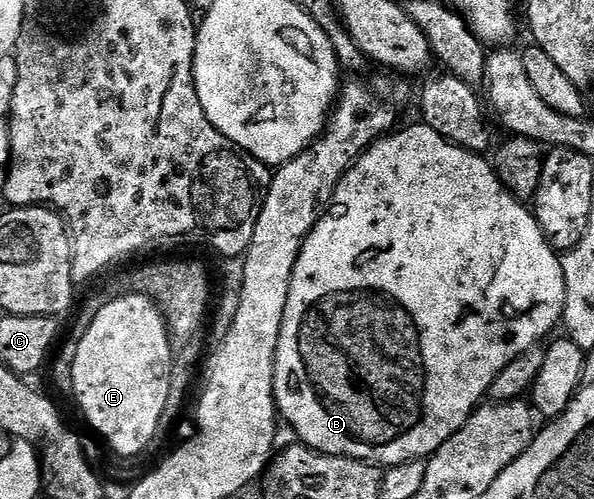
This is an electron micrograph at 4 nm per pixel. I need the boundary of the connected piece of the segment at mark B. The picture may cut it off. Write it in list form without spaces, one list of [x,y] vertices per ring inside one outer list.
[[[422,125],[398,131],[388,133],[378,139],[352,163],[350,169],[343,175],[343,180],[335,186],[335,194],[332,195],[327,210],[316,221],[314,229],[309,232],[307,240],[303,242],[303,247],[297,257],[297,265],[293,269],[293,277],[289,285],[289,301],[285,305],[281,337],[275,354],[275,406],[278,414],[282,418],[284,415],[288,425],[299,434],[296,435],[298,442],[326,455],[345,455],[348,459],[365,459],[368,463],[376,464],[384,469],[396,467],[405,461],[427,459],[434,455],[437,449],[441,449],[441,445],[445,445],[445,441],[449,441],[449,437],[453,437],[453,433],[457,433],[457,429],[461,429],[461,425],[465,425],[465,421],[475,412],[475,408],[484,402],[497,373],[501,373],[501,369],[505,369],[505,365],[509,365],[509,361],[513,361],[513,357],[525,353],[525,349],[542,344],[552,334],[550,331],[555,326],[557,328],[560,326],[565,309],[565,293],[567,292],[560,256],[555,248],[549,246],[547,239],[541,233],[539,222],[535,219],[532,208],[524,205],[505,189],[505,185],[499,180],[499,174],[496,173],[494,166],[488,160],[486,163],[483,160],[486,158],[482,154],[453,145],[445,137],[441,137],[441,133]]]

